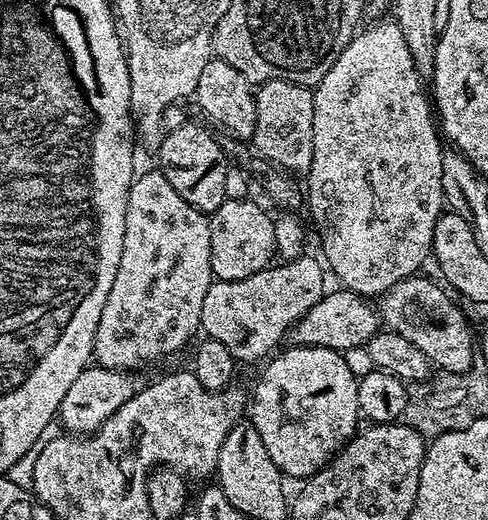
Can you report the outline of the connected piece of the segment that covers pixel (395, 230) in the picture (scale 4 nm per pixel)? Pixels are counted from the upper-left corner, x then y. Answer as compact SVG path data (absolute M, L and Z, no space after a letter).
M385 20L382 24L373 24L369 29L358 31L339 58L333 60L331 70L323 74L316 88L312 89L313 105L315 106L315 122L313 123L313 143L309 153L309 212L313 215L313 224L321 235L321 252L328 271L337 275L342 289L353 292L357 296L378 298L385 291L390 290L397 282L402 282L409 276L416 276L422 271L425 259L430 259L433 250L433 235L435 222L441 217L445 204L443 190L443 140L439 135L439 124L435 119L434 109L431 107L427 88L421 85L422 73L417 71L415 62L411 58L411 50L407 50L407 42L403 38L403 30L392 20Z

